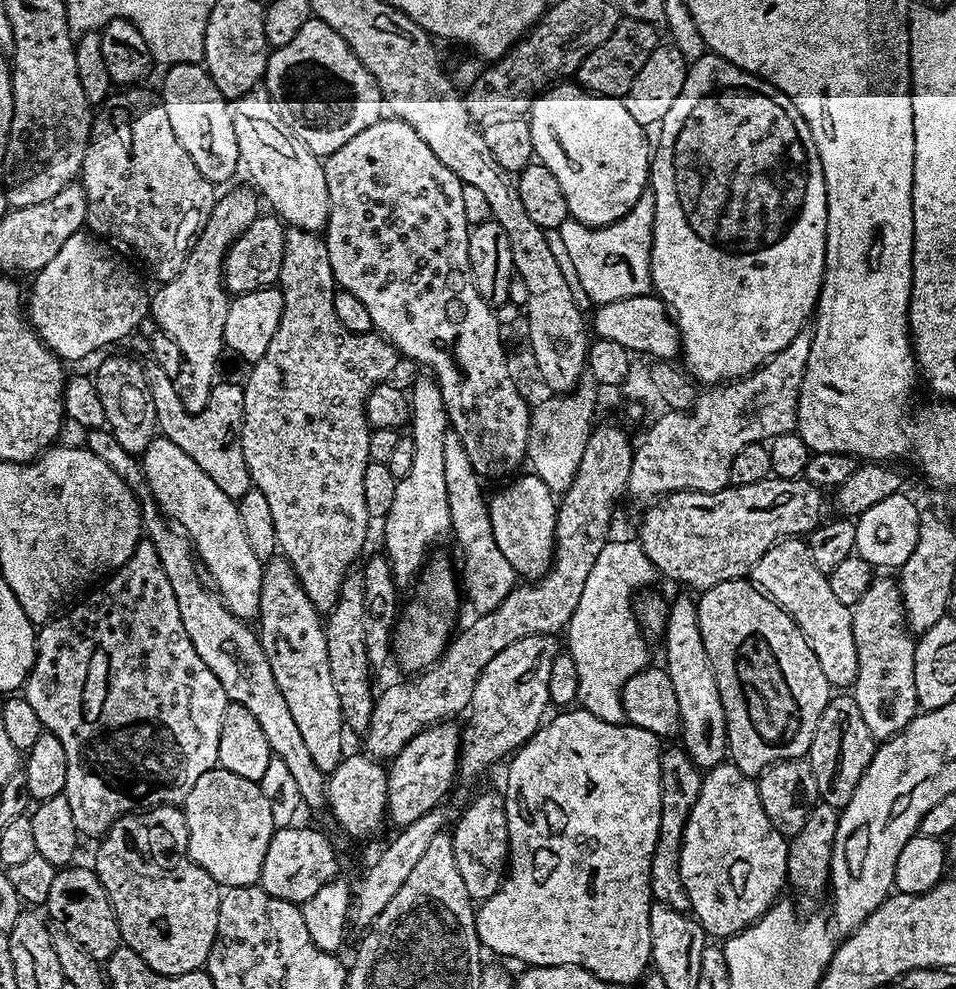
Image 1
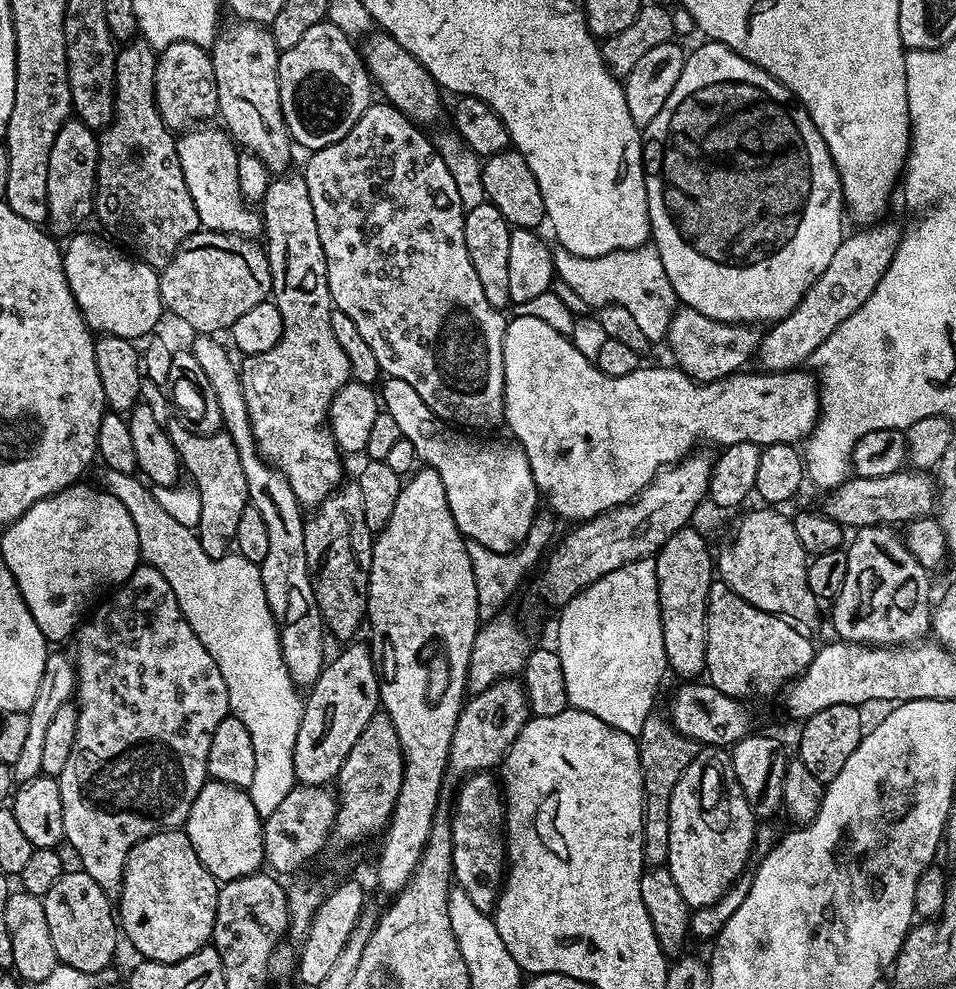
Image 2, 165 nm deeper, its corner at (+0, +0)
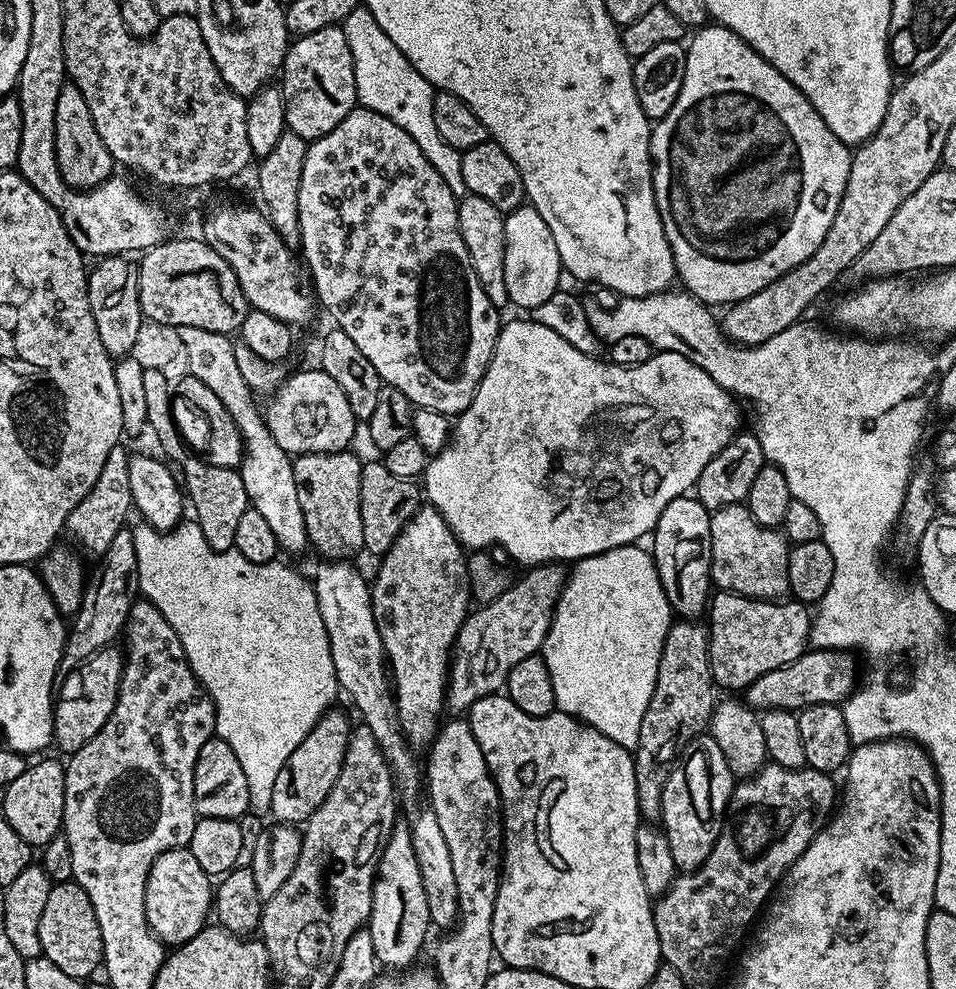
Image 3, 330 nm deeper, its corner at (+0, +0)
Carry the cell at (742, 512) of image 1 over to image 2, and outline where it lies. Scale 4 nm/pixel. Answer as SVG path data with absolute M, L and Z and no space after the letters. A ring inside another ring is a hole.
M901 470L886 474L886 478L862 478L853 475L824 500L822 511L845 529L900 526L905 522L923 520L936 508L936 481L924 470Z

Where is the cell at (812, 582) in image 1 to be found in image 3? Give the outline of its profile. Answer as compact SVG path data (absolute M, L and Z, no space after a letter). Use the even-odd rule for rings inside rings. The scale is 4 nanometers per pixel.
M744 504L717 508L710 515L710 570L717 589L737 592L751 600L779 601L789 595L788 550L783 535L775 528L763 528Z

